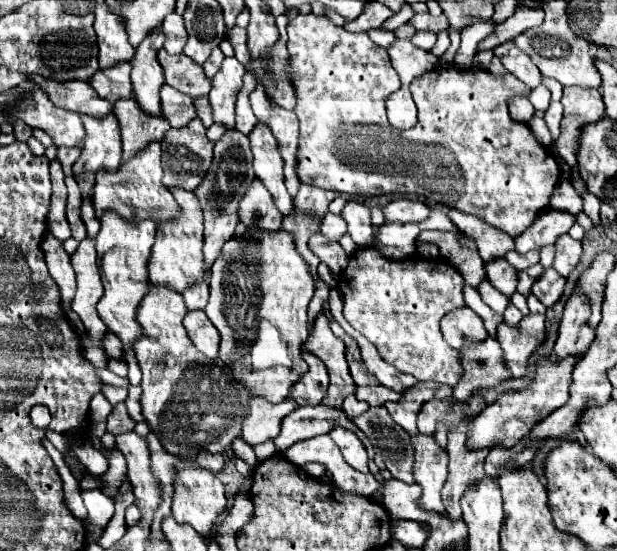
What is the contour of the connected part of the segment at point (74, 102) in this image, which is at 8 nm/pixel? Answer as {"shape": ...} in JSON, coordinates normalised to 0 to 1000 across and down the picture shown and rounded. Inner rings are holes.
{"shape":[[[52,140],[52,147],[71,154],[71,165],[78,169],[78,176],[91,194],[162,216],[182,205],[182,191],[172,180],[165,180],[139,147],[91,151],[91,147],[65,147],[65,140]]]}

